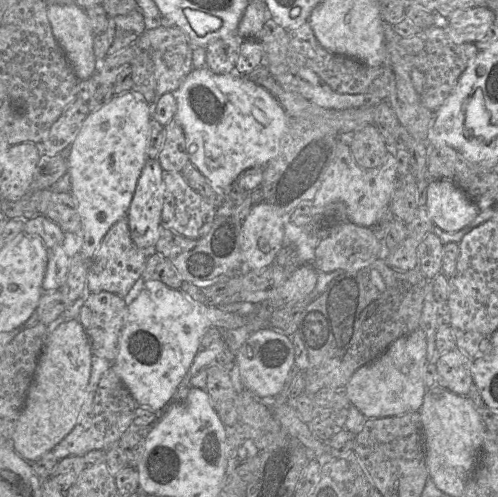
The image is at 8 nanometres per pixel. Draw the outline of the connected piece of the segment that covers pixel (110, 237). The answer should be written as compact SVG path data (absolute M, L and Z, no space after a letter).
M127 218L120 219L110 228L94 256L89 260L86 280L89 290L91 293L107 291L125 297L141 279L147 258L155 252L138 248L131 238Z

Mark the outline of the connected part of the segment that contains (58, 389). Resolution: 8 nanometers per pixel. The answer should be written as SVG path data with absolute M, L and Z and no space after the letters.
M79 320L61 323L49 332L39 356L23 409L12 434L12 447L32 462L52 449L78 424L91 374L92 349Z

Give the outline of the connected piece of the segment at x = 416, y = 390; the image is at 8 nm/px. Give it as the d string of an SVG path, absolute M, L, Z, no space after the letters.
M418 328L395 340L379 357L358 368L345 387L351 403L367 418L379 418L419 411L427 387L425 367L427 365L427 340Z

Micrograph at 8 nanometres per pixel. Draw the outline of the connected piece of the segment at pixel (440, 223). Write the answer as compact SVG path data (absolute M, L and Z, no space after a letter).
M430 179L426 208L434 225L446 232L462 230L481 212L464 191L449 180Z

